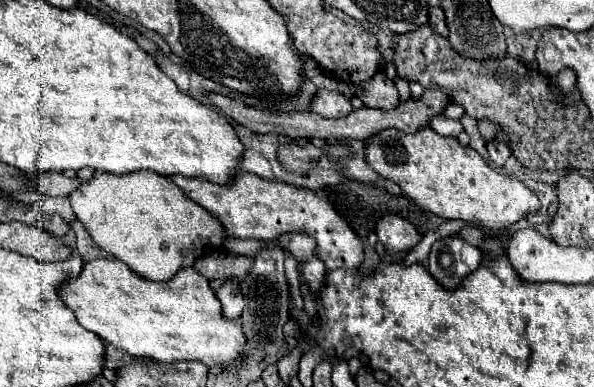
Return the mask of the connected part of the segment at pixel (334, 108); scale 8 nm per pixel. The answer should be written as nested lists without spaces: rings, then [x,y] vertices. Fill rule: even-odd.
[[[318,90],[310,102],[310,112],[316,112],[324,118],[342,118],[352,110],[350,102],[334,90]]]

